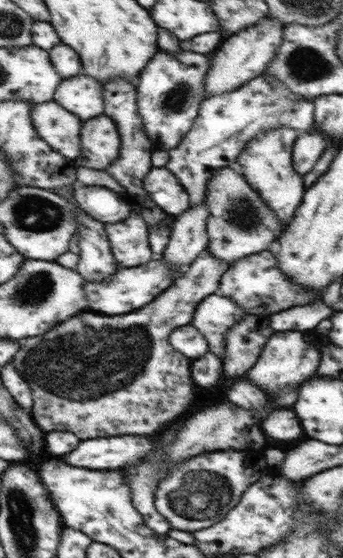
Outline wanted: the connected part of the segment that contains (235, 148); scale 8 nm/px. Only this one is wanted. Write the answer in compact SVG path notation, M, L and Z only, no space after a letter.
M264 72L232 92L204 99L190 130L176 148L169 150L169 161L164 167L172 172L189 195L189 208L194 208L205 198L210 177L219 168L236 167L238 155L249 140L280 127L295 128L301 132L313 130L316 128L314 109L311 99L292 92L285 84Z

